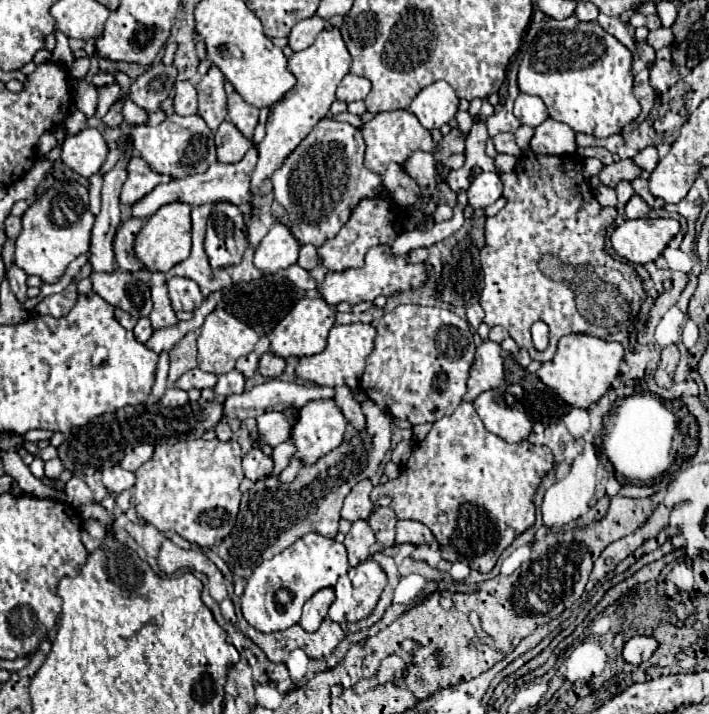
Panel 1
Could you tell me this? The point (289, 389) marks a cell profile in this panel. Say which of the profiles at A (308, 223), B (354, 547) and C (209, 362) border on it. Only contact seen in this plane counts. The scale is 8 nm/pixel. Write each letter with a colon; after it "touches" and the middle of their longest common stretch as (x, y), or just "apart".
A: apart
B: apart
C: apart

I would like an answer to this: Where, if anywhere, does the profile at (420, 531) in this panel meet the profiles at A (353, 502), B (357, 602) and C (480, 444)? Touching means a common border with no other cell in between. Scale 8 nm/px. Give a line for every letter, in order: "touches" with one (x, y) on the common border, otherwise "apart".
A: apart
B: apart
C: touches (422, 523)

